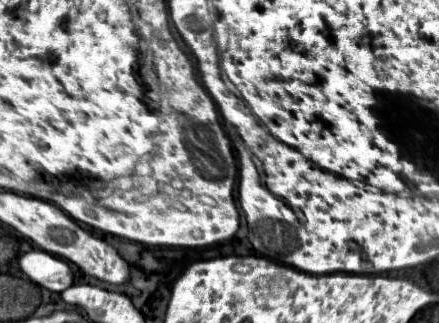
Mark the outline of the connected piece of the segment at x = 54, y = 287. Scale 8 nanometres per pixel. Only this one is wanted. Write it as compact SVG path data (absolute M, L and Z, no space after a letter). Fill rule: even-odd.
M32 248L30 252L24 252L16 258L18 268L38 286L50 290L50 292L62 292L68 286L72 286L74 276L70 266L38 248Z

